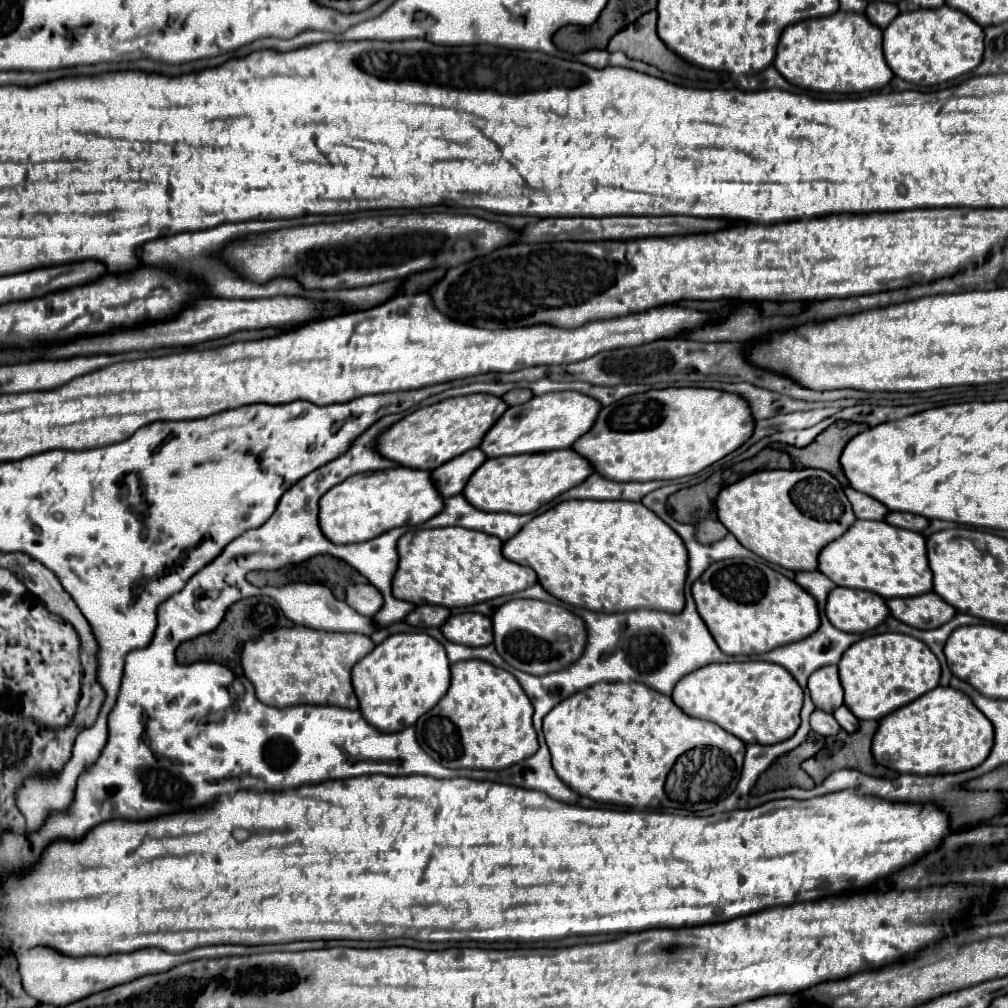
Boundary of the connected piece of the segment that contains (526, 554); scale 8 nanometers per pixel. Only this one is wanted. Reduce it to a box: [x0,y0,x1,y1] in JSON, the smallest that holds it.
[504,500,688,612]

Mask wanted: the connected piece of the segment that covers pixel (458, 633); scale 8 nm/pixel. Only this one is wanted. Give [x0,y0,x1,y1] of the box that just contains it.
[440,612,492,646]

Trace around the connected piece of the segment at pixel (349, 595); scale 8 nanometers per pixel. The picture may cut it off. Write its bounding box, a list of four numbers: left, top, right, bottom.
[346,584,382,616]

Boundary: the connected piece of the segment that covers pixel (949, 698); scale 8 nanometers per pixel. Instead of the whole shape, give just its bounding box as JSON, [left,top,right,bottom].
[872,686,994,776]

